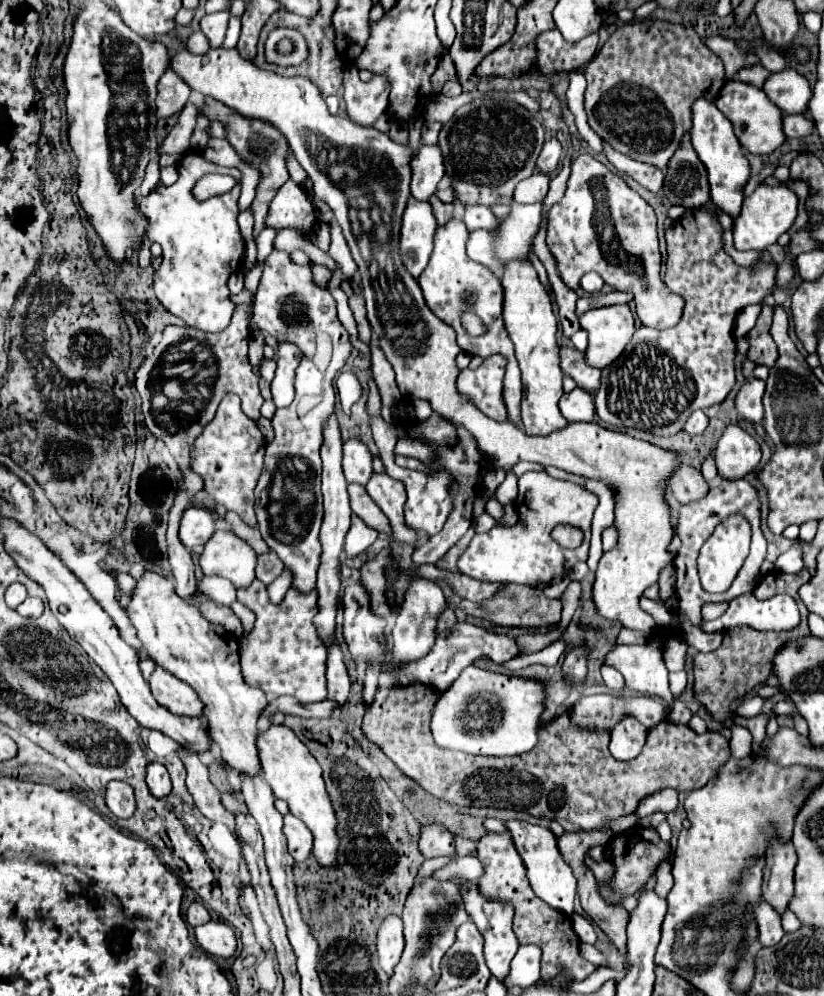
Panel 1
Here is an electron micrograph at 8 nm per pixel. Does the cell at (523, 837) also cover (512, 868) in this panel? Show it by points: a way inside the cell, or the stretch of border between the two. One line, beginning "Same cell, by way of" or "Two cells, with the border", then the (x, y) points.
Two cells, with the border (506, 832), (511, 836), (518, 854), (526, 865), (528, 880), (535, 895), (552, 908), (569, 915)

